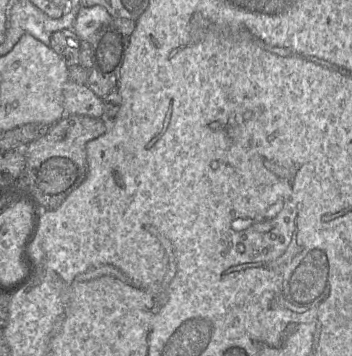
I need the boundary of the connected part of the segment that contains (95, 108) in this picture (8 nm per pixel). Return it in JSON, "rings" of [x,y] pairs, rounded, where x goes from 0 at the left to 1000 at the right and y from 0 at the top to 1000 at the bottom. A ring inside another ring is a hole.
{"rings":[[[193,225],[179,250],[179,301],[188,323],[236,323],[287,331],[295,287],[250,239],[227,239]]]}

